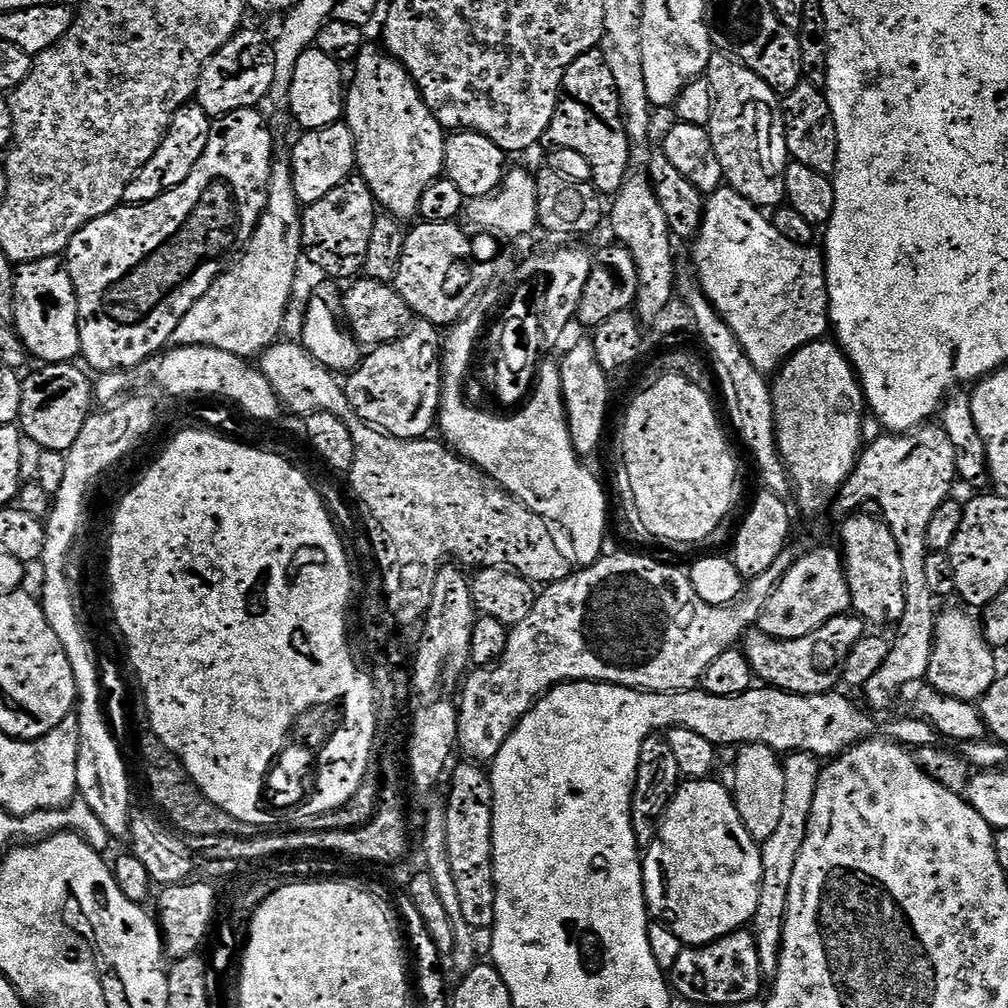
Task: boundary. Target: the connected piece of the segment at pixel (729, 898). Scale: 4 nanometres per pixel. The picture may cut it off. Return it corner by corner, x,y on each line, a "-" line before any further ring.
705,778
703,780
688,780
681,783
676,789
674,798
668,803
664,812
664,818
660,821
660,829
656,835
656,841
643,853
642,863
644,865
644,901
648,904
648,910
653,921
667,926
686,946
699,946
701,944
713,944
715,940
721,940
732,932
739,932
755,918
758,910
759,886
762,882
762,860
760,858
761,845
752,839
752,835
746,830
742,822
734,796
716,781
716,778

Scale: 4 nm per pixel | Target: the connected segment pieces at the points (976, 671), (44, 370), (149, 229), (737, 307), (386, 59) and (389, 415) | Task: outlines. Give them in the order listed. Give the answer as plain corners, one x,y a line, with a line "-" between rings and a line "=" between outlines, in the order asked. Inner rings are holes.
958,610
943,611
936,619
934,627
934,645
930,660
928,676
934,678
933,689
951,697
977,697
988,692
998,678
993,649
984,639
983,631
966,614
-
967,692
968,695
964,695
=
72,362
44,364
33,376
23,377
22,410
18,424
23,435
38,442
43,451
67,454
77,441
89,413
93,411
93,381
88,381
89,373
83,367
80,369
75,368
76,366
=
182,185
145,204
121,206
102,218
90,221
68,244
66,267
76,292
102,292
116,280
116,260
120,266
138,262
140,256
156,248
170,232
178,232
178,224
188,212
188,204
182,204
=
722,186
705,203
704,216
694,237
692,264
698,287
716,308
760,373
775,373
797,351
825,339
830,328
824,258
815,247
795,245
775,229
773,221
733,188
=
364,47
360,51
360,57
354,62
356,73
352,76
352,84
350,80
346,88
346,123
354,134
359,179
367,182
377,205
387,215
400,222
406,222
412,215
415,217
419,213
423,192
441,179
444,170
446,130
434,118
403,66
377,48
=
420,326
417,332
409,331
401,335
399,339
384,342
375,349
372,360
361,359
360,364
347,377
348,384
343,385
348,404
356,417
379,429
386,436
395,440
422,440
429,435
428,432
438,420
440,411
440,398
442,395
442,368
438,360
438,336
437,329
432,326

